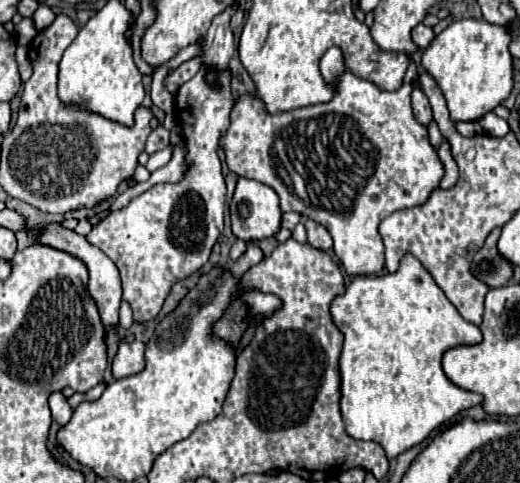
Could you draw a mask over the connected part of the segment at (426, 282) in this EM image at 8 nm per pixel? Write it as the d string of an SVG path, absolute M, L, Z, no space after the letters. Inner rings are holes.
M405 253L399 269L387 275L359 275L355 277L343 295L337 295L331 303L331 317L339 331L345 335L343 351L339 357L341 373L341 415L345 429L351 437L363 441L375 441L383 445L389 459L421 443L435 427L453 415L479 405L483 397L479 393L465 391L451 383L441 369L441 355L455 345L479 343L481 331L477 325L465 321L455 305L447 299L443 289L435 283L431 273Z

